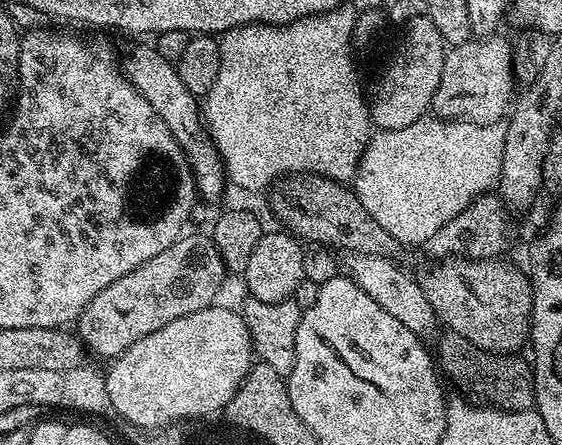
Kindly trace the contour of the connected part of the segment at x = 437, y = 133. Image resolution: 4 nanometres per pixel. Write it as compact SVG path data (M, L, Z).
M426 115L411 127L374 132L351 188L387 235L406 246L421 247L473 201L498 188L504 146L504 124L480 125Z

